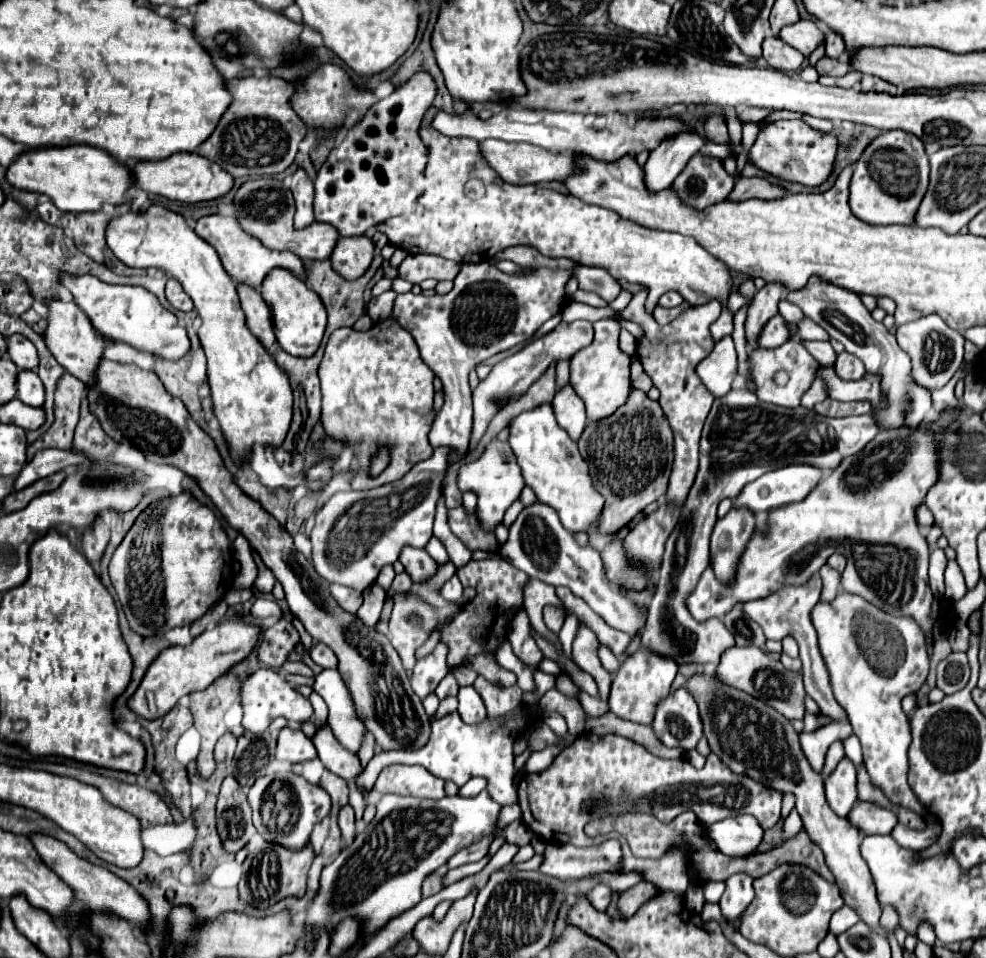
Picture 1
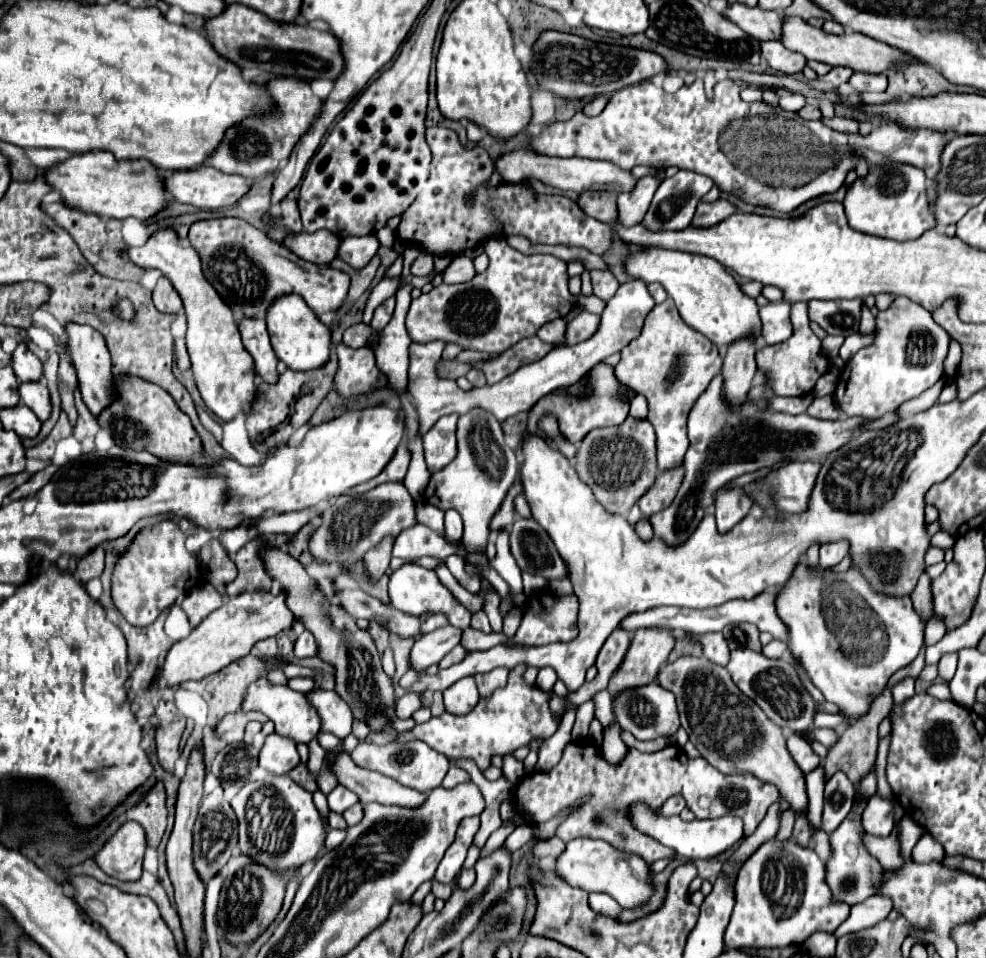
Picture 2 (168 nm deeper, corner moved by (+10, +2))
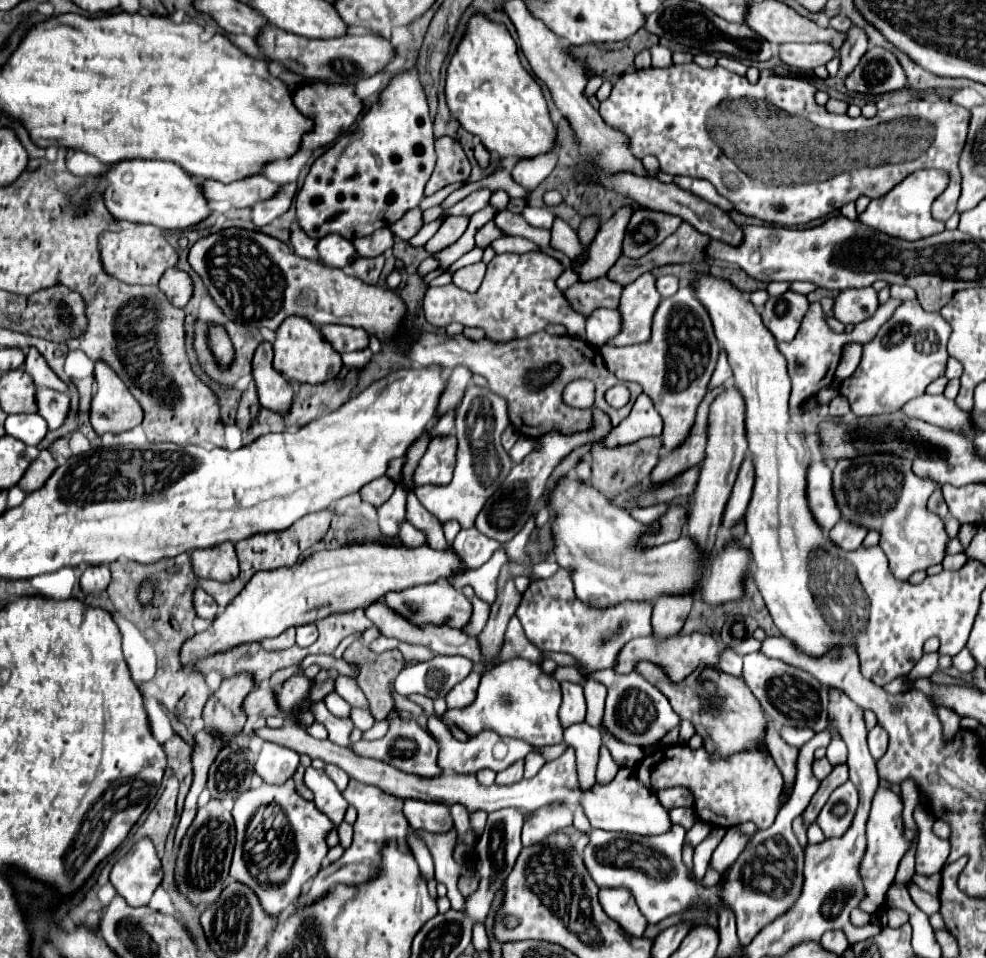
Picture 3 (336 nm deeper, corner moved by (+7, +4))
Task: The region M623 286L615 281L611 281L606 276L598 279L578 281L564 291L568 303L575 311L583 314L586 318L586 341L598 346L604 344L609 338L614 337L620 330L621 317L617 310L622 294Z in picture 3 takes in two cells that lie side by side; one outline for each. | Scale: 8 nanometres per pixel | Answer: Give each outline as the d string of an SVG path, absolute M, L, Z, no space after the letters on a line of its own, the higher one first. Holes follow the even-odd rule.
M601 276L574 283L564 291L564 295L573 309L586 318L598 308L617 310L622 289L621 284Z
M598 308L586 317L586 341L598 346L614 337L620 330L621 317L618 310Z

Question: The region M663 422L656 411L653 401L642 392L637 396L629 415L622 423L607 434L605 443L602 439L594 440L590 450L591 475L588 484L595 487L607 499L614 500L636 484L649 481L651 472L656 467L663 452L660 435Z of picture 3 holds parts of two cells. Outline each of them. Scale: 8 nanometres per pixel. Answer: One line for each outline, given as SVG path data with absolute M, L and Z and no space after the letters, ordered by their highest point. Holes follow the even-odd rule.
M642 392L637 396L629 415L607 434L605 444L613 447L638 442L639 439L660 436L663 422L653 401Z
M650 436L639 439L638 442L607 446L602 439L592 442L590 450L591 475L588 484L595 487L607 499L614 500L627 490L632 490L636 484L649 481L651 472L656 467L661 452L663 452L660 436Z

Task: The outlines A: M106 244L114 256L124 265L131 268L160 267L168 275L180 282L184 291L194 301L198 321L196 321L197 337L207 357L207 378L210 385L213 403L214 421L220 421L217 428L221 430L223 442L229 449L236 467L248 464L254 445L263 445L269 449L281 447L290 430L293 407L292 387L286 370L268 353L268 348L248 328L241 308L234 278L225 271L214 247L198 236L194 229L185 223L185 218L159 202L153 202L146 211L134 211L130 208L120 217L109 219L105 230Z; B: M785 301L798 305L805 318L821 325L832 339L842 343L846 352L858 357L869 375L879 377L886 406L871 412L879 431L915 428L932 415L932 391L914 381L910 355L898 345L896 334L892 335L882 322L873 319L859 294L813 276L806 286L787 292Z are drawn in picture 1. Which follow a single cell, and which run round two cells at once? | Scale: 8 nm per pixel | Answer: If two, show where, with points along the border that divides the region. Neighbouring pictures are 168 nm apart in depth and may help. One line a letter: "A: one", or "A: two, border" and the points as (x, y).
A: one
B: one

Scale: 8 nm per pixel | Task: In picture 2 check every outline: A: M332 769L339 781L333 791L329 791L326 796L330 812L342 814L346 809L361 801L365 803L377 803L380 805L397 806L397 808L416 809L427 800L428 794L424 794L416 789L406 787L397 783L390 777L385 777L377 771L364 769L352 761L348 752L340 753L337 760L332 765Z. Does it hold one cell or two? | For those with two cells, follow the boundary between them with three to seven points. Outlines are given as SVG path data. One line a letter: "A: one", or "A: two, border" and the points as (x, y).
A: two, border (338, 784), (349, 788), (359, 800)

